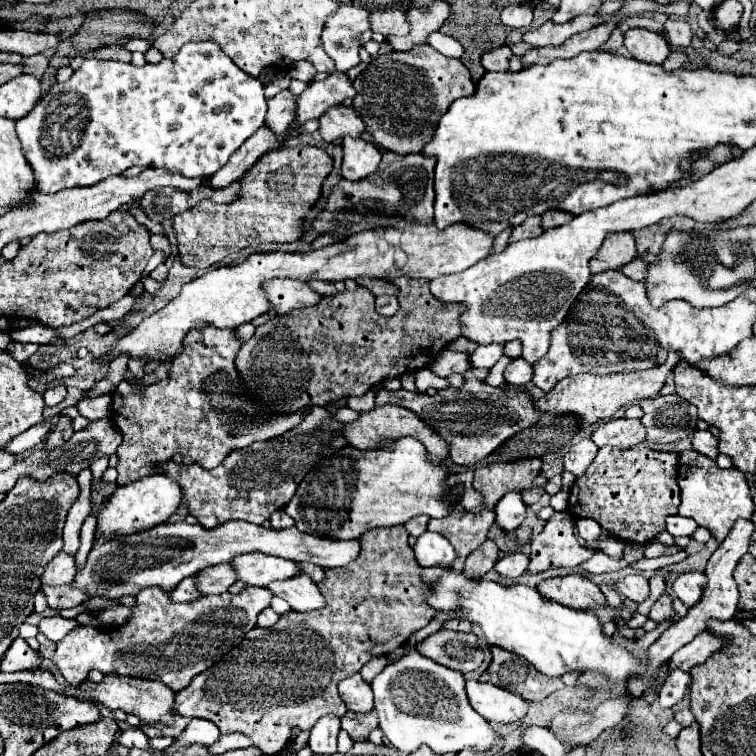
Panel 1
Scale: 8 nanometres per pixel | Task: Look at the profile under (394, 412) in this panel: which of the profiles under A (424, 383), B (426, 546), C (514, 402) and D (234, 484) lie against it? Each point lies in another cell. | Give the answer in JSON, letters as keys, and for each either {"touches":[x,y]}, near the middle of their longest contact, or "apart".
{"A":"apart","B":"apart","C":{"touches":[423,421]},"D":{"touches":[345,436]}}

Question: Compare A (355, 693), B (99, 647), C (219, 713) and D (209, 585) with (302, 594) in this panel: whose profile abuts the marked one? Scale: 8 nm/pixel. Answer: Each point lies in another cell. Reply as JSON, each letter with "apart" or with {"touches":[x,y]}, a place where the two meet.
{"A":"apart","B":{"touches":[271,591]},"C":{"touches":[316,609]},"D":"apart"}

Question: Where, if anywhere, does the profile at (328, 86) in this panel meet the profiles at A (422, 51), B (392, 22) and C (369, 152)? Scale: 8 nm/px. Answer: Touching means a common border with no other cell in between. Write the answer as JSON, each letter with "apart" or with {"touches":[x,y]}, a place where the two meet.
{"A":{"touches":[353,89]},"B":"apart","C":"apart"}

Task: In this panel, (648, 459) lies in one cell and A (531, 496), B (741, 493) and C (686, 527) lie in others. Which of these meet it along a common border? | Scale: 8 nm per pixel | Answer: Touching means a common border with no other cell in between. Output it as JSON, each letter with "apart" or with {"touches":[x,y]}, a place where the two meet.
{"A":"apart","B":{"touches":[676,482]},"C":{"touches":[665,520]}}

